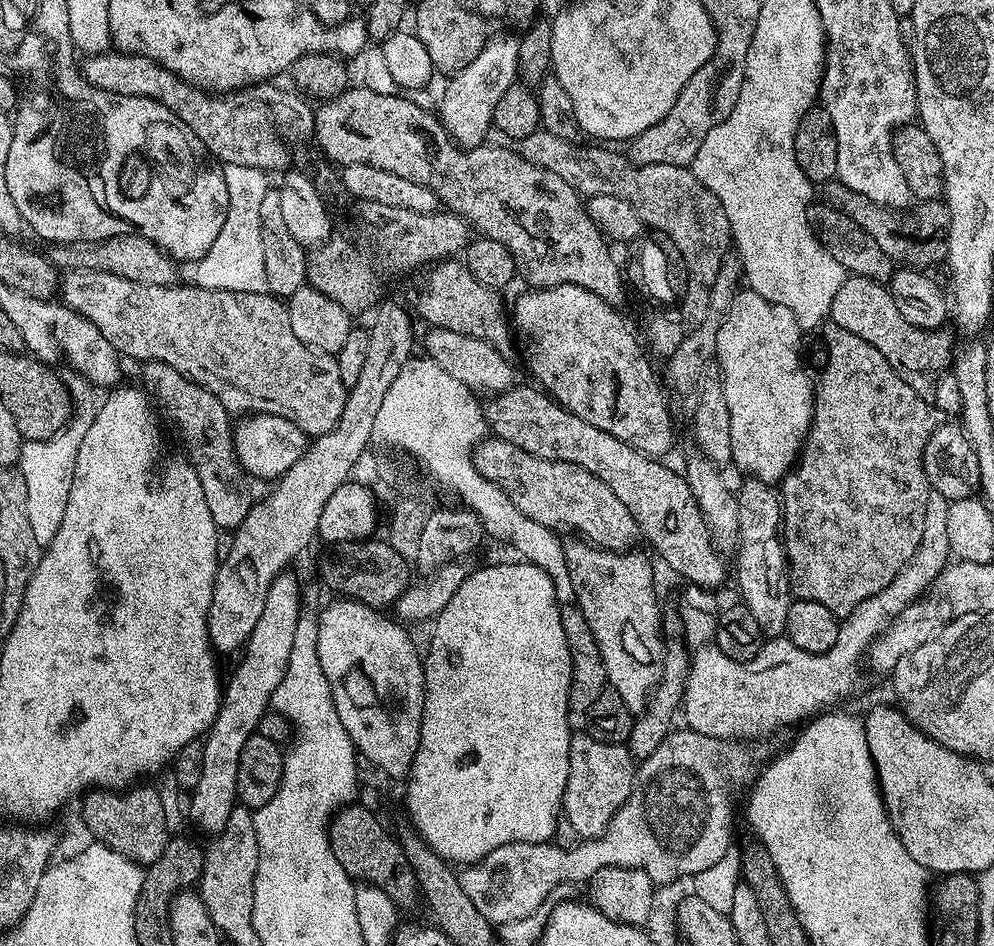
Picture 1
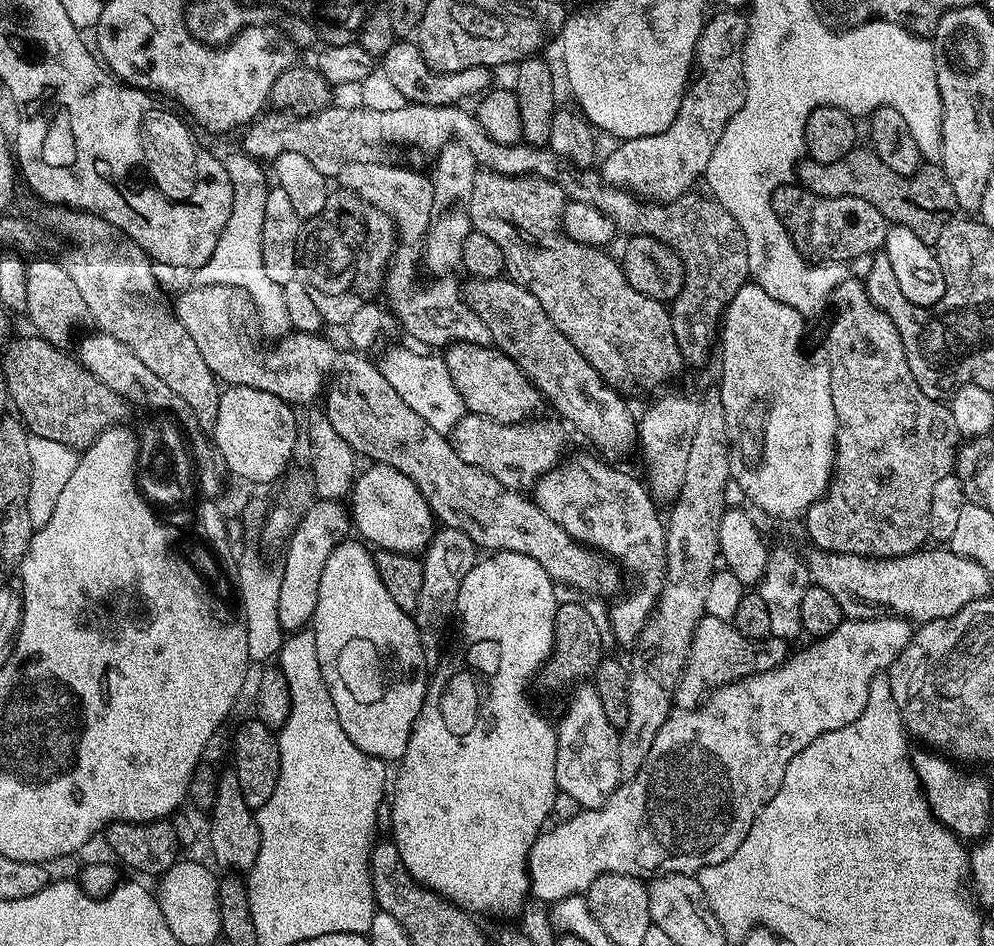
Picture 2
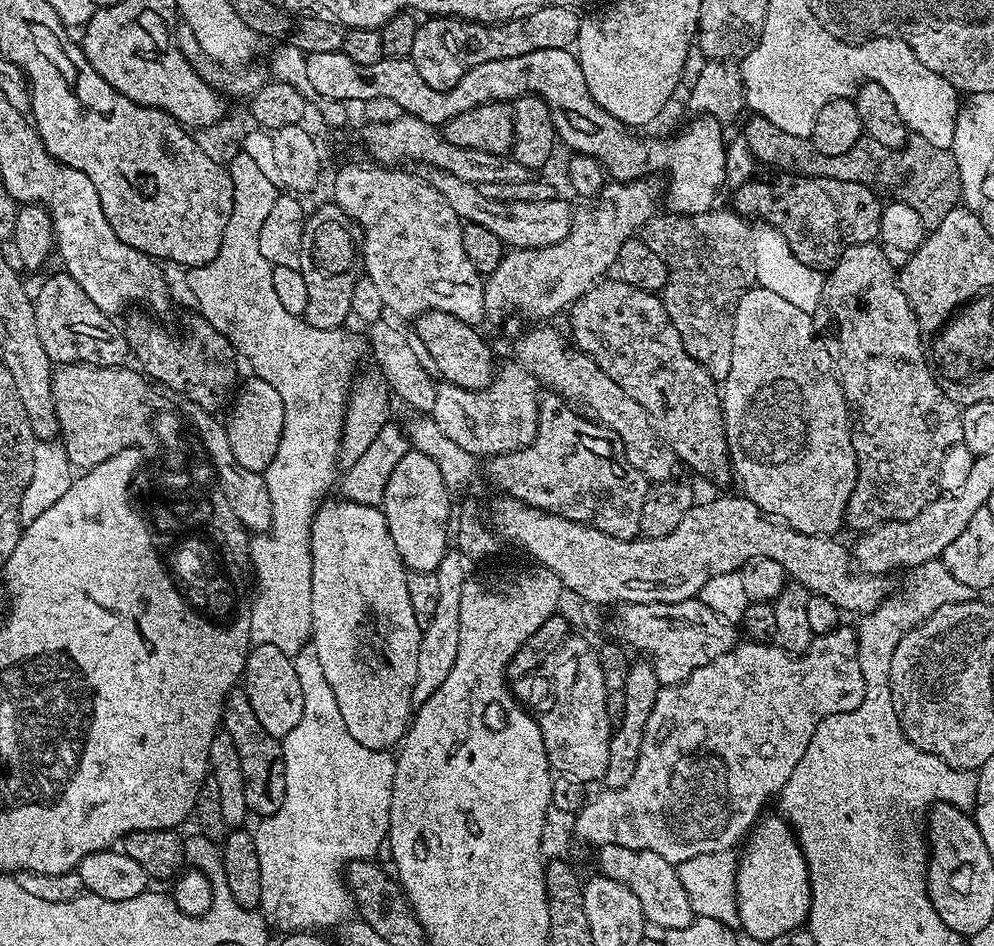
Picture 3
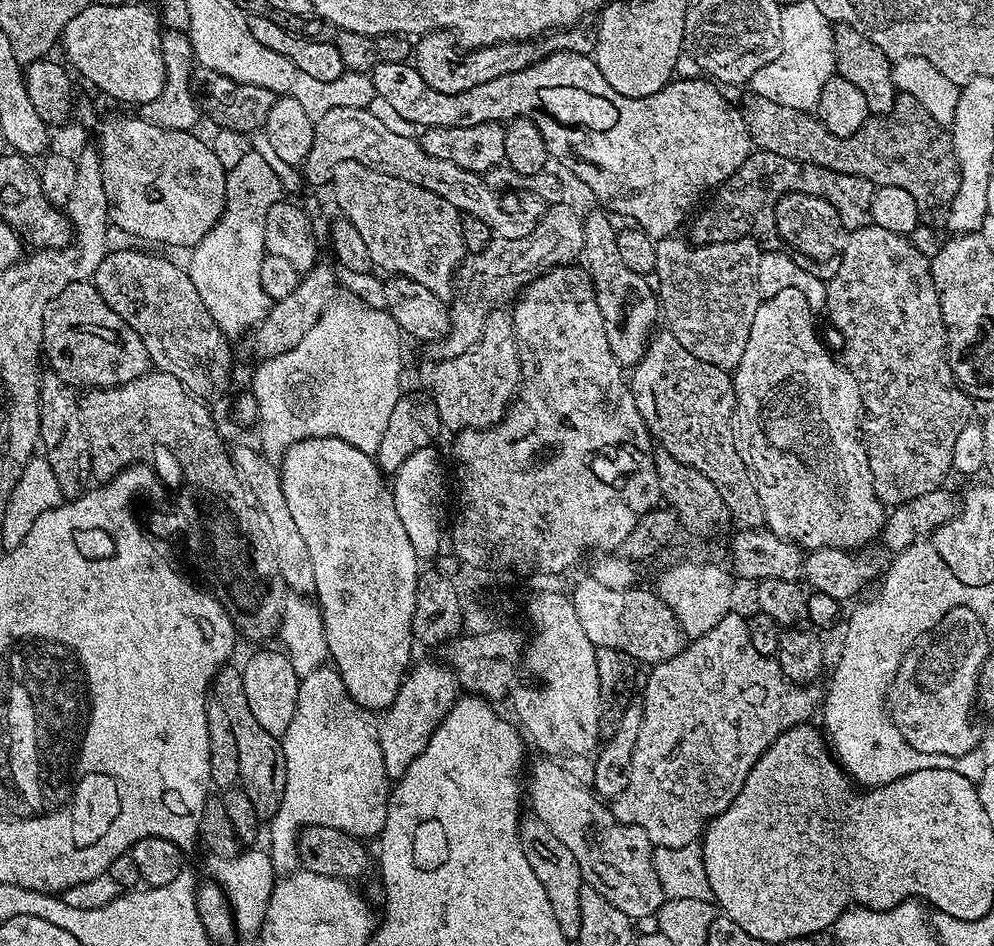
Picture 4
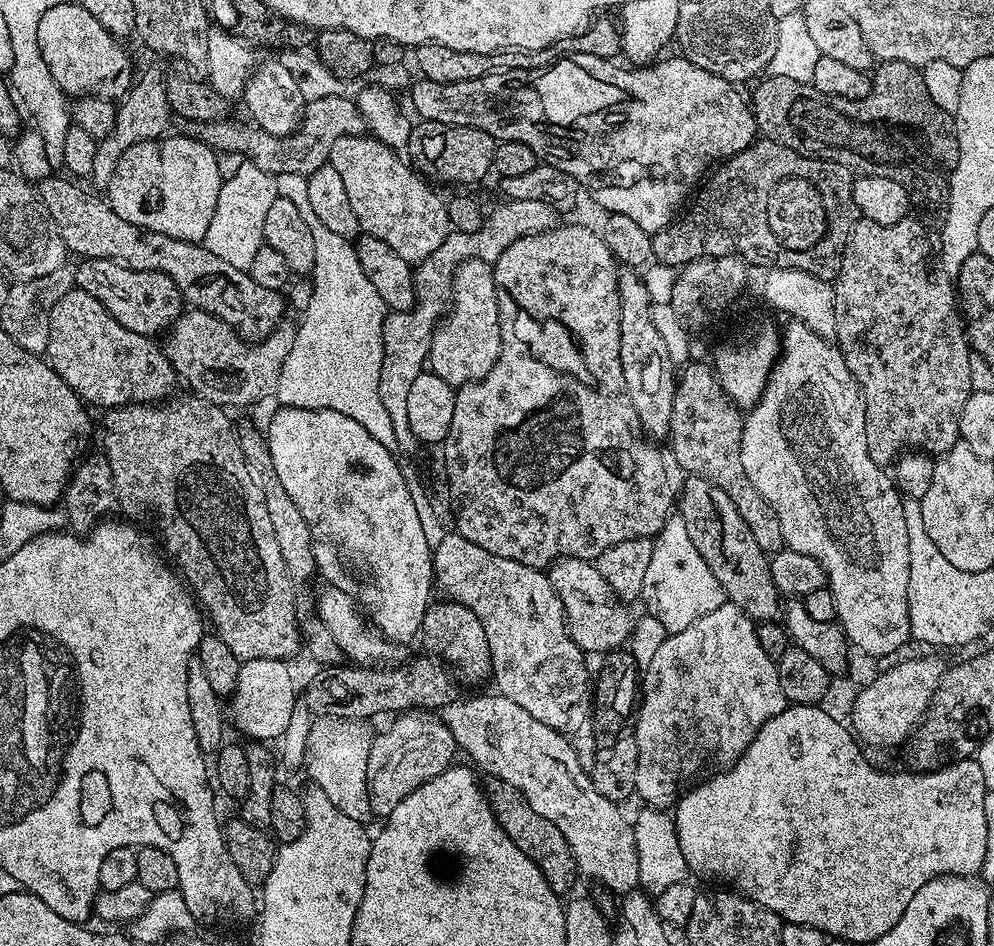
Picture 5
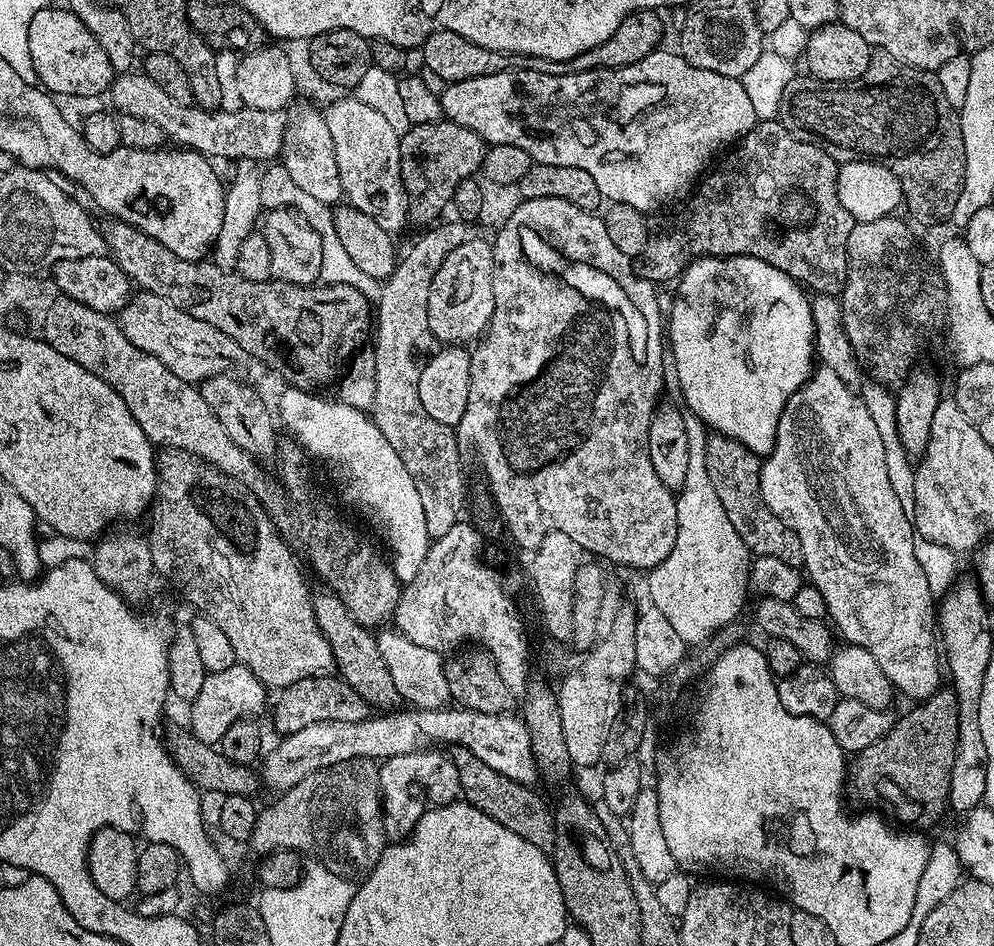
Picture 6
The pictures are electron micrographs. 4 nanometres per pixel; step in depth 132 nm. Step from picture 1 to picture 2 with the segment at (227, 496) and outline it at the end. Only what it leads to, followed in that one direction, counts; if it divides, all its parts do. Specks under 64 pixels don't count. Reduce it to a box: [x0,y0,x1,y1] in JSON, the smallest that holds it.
[30,202,221,430]

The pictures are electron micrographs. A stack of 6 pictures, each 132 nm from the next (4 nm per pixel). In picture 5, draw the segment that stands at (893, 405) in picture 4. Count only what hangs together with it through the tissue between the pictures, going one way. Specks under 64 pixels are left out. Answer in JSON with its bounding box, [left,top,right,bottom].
[834,218,974,466]

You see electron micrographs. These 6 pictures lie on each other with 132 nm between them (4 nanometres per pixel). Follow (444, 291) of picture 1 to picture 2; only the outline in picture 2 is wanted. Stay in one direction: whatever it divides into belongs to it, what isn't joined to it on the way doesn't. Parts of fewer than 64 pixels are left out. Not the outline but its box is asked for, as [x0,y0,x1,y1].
[462,278,638,456]

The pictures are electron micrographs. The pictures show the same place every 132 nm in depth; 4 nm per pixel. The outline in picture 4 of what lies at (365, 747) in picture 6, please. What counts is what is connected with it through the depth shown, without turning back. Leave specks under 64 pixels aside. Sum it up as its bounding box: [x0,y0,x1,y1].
[526,760,666,922]

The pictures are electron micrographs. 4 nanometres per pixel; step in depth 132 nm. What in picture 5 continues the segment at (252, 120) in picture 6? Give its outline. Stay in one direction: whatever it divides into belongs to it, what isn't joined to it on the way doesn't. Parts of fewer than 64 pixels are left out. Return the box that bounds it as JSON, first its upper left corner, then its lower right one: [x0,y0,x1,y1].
[199,95,366,177]

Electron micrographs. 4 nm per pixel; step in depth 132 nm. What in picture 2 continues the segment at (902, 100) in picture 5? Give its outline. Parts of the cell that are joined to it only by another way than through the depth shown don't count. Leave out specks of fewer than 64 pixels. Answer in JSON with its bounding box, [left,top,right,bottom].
[795,147,958,245]

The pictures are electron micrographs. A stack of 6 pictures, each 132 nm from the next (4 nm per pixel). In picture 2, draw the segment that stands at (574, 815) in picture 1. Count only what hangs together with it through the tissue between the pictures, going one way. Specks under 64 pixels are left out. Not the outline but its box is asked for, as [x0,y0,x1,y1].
[556,683,622,809]

